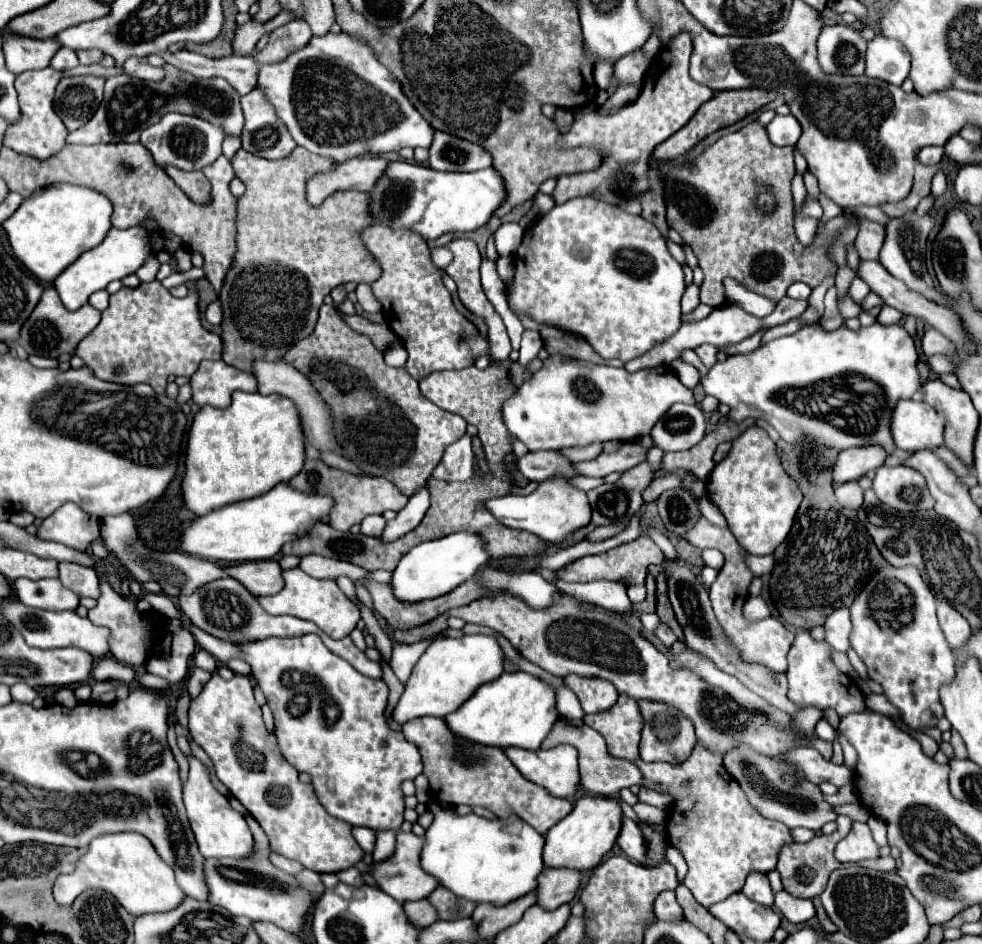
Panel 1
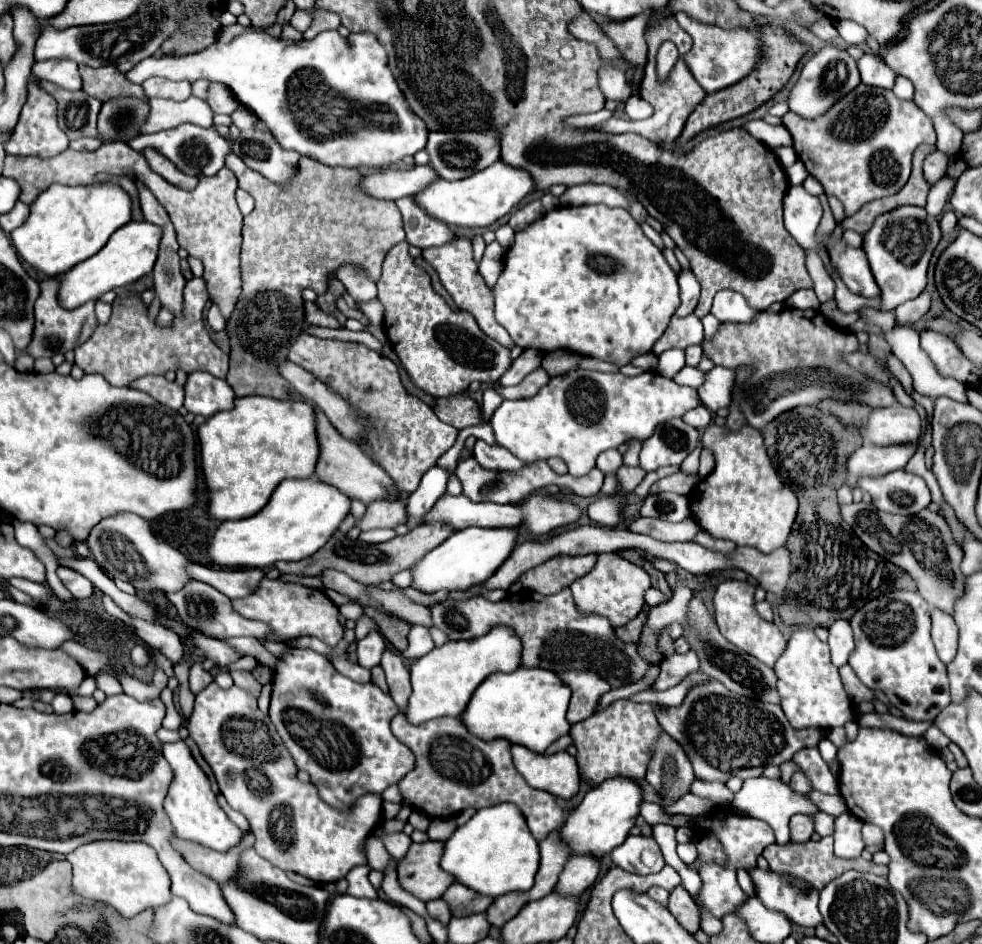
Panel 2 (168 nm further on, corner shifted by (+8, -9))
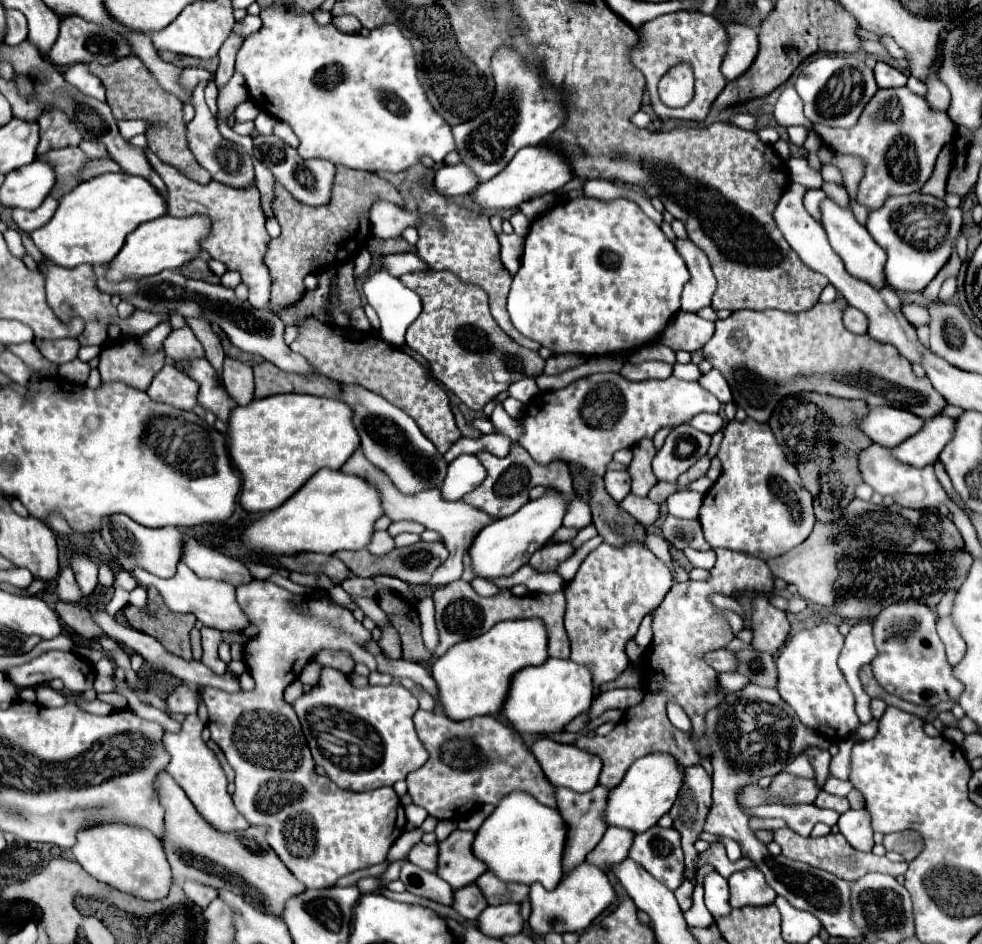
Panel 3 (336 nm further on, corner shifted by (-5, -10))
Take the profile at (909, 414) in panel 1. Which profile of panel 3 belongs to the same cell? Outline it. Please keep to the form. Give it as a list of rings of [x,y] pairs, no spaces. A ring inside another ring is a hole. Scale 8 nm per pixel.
[[[873,407],[861,421],[861,429],[867,437],[873,439],[873,443],[891,449],[911,435],[919,433],[923,423],[925,419],[919,419],[909,411],[901,411],[895,407]]]

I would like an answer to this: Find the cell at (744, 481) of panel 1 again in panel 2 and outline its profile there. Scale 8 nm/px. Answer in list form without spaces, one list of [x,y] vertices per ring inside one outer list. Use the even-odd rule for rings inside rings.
[[[710,424],[702,444],[714,452],[716,466],[690,494],[690,510],[698,526],[714,538],[732,540],[738,546],[752,546],[764,554],[784,546],[796,518],[798,500],[776,478],[760,430],[744,426],[734,432],[726,426]]]

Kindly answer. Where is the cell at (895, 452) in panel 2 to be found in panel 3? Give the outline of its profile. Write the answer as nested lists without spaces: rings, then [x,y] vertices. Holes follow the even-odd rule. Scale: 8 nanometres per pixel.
[[[935,415],[933,419],[925,421],[921,433],[915,433],[899,447],[891,449],[891,455],[895,455],[895,459],[899,459],[901,463],[925,467],[937,461],[941,449],[947,445],[951,435],[953,435],[953,419]]]

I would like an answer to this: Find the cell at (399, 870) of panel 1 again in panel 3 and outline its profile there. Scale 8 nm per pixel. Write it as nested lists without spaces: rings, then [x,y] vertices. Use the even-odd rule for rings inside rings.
[[[457,829],[445,841],[439,843],[435,873],[443,877],[453,891],[475,883],[475,879],[487,871],[487,867],[471,853],[473,837],[475,837],[473,831]]]

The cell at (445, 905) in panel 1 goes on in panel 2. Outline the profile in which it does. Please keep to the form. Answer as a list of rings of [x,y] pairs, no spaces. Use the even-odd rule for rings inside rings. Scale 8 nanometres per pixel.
[[[454,882],[442,898],[448,902],[452,916],[470,916],[476,912],[484,912],[494,902],[494,898],[476,894],[472,888],[468,888],[460,882]]]

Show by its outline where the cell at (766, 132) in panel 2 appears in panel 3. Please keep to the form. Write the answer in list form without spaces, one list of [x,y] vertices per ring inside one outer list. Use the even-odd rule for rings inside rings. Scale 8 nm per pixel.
[[[737,113],[731,117],[731,123],[747,129],[747,131],[757,131],[757,119],[753,115],[745,115],[745,113]]]

